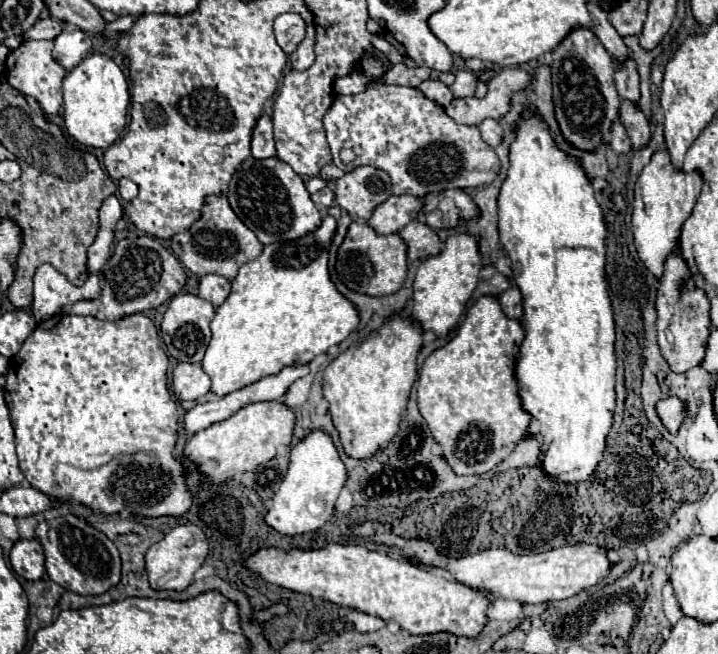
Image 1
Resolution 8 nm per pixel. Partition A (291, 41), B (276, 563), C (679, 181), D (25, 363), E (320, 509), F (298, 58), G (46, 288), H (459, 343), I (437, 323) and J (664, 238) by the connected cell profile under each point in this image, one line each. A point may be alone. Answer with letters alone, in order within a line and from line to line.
A
B
C J
D
E
F
G
H
I

